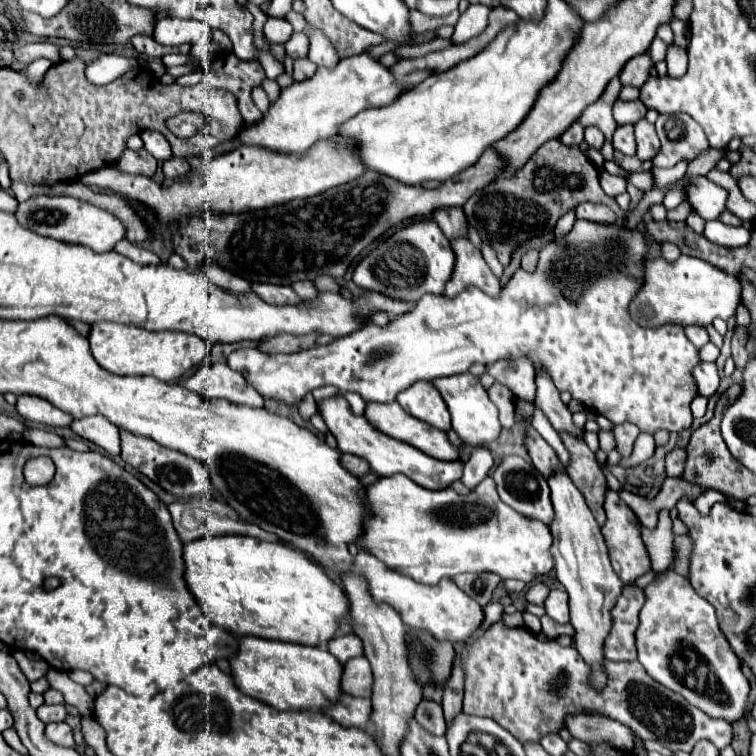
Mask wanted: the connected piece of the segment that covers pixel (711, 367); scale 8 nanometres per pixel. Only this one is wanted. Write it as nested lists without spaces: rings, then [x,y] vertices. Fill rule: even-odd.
[[[702,362],[698,368],[694,368],[694,378],[698,382],[698,392],[706,398],[714,396],[720,386],[720,374],[714,362]]]

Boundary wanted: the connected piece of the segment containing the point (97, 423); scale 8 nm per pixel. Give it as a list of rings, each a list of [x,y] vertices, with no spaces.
[[[88,416],[74,420],[70,426],[78,436],[94,442],[96,446],[104,448],[110,456],[120,454],[120,430],[112,422],[108,422],[104,416]]]

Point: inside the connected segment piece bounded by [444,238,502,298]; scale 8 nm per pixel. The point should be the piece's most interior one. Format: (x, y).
(470, 270)

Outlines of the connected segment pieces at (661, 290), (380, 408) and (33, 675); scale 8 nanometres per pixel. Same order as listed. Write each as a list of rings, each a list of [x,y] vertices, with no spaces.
[[[680,256],[676,262],[654,258],[644,262],[644,278],[630,302],[630,318],[642,328],[664,324],[708,326],[714,318],[728,320],[740,302],[740,280],[698,258]]]
[[[398,402],[368,404],[364,416],[382,434],[398,438],[402,442],[410,442],[410,446],[430,454],[432,458],[438,460],[458,458],[458,450],[448,442],[446,432],[440,432],[434,426],[426,426],[426,422],[420,422],[418,418],[404,412],[402,406],[398,406]]]
[[[14,650],[12,656],[16,658],[16,662],[20,664],[22,672],[26,674],[26,678],[30,682],[42,678],[42,668],[46,668],[46,662],[42,662],[42,660],[30,660],[24,650]]]

